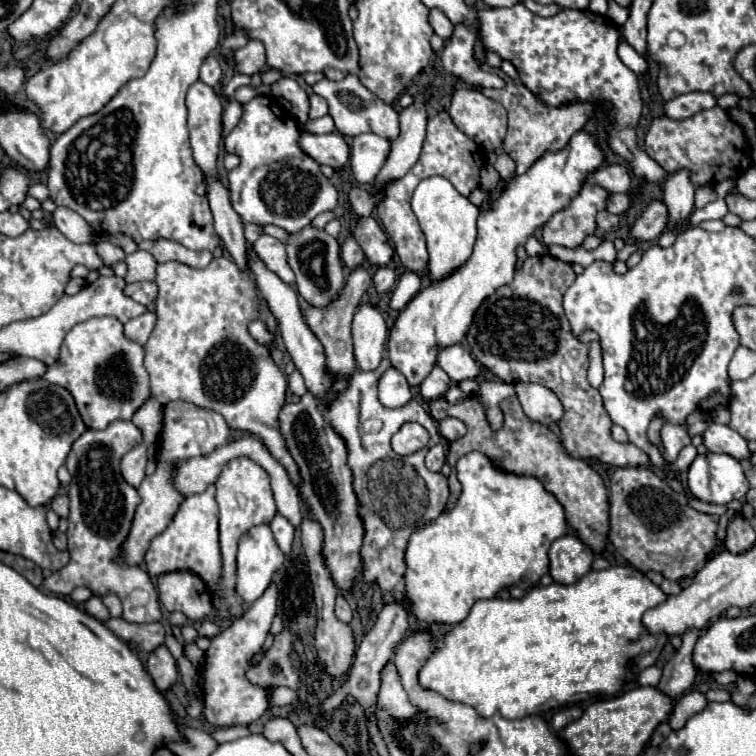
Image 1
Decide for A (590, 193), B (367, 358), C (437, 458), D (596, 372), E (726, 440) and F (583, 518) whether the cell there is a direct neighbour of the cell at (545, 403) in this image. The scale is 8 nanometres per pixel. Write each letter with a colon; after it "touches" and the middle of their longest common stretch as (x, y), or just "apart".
A: apart
B: apart
C: apart
D: apart
E: apart
F: touches (527, 416)

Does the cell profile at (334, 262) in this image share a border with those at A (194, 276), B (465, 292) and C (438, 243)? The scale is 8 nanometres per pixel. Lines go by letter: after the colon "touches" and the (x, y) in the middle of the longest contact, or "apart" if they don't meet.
A: apart
B: apart
C: apart

